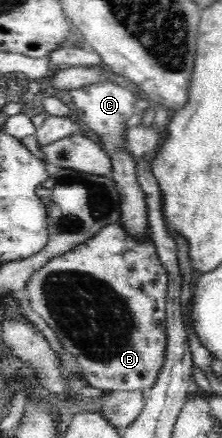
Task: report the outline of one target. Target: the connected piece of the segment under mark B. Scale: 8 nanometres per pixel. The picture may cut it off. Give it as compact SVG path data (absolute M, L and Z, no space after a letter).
M117 222L112 223L112 225L106 225L104 229L100 229L94 237L90 237L88 241L82 242L76 249L71 249L61 256L53 257L46 265L43 265L31 275L24 289L27 292L29 302L32 304L34 311L54 330L54 333L56 333L56 336L58 336L66 351L70 351L76 361L78 361L83 376L83 383L96 387L96 389L102 389L103 392L113 393L114 391L142 391L144 388L150 388L158 381L158 375L160 375L166 361L167 335L165 309L168 283L168 273L166 273L165 266L159 260L157 249L152 240L148 237L144 237L144 239L130 237L125 232L124 226L119 225Z

